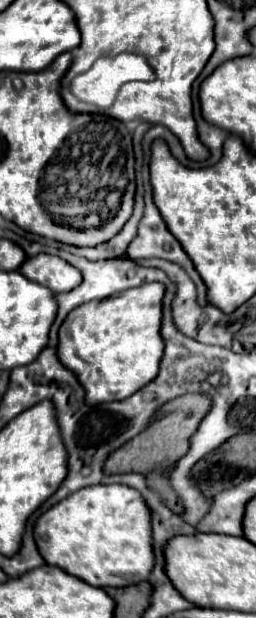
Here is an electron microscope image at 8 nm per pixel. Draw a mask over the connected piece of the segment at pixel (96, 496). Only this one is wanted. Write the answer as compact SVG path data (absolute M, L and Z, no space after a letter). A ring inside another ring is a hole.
M121 484L87 486L69 494L35 520L33 538L45 564L57 566L89 586L137 584L153 568L149 508L137 490Z

